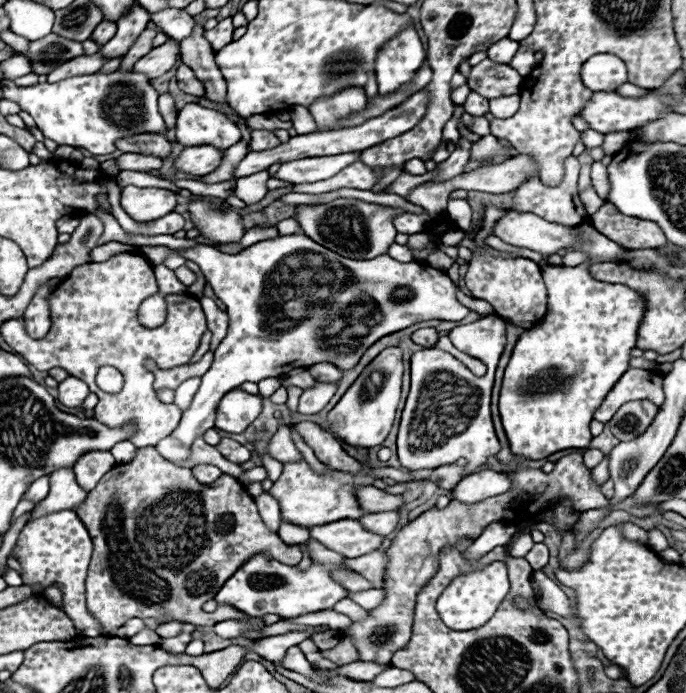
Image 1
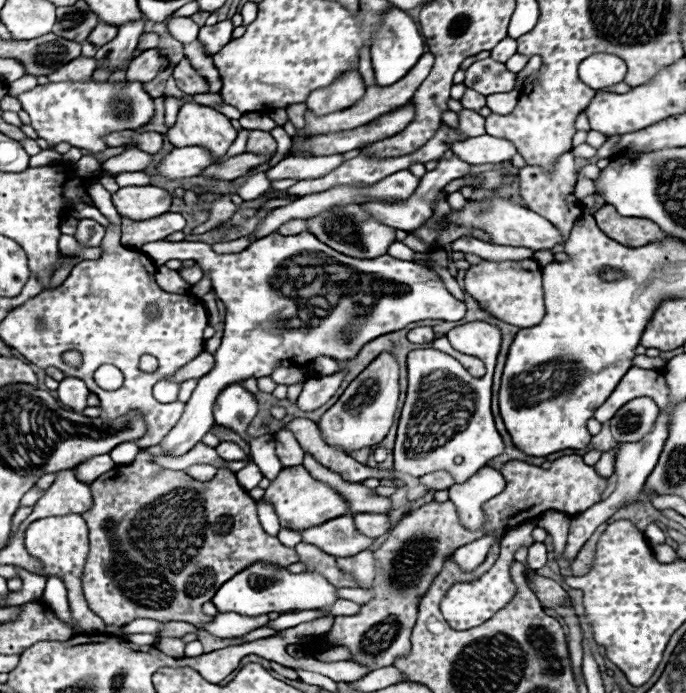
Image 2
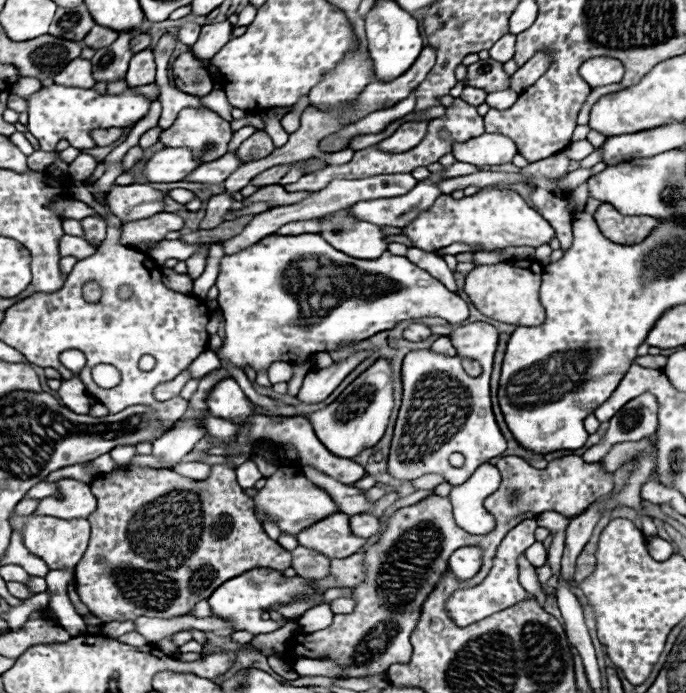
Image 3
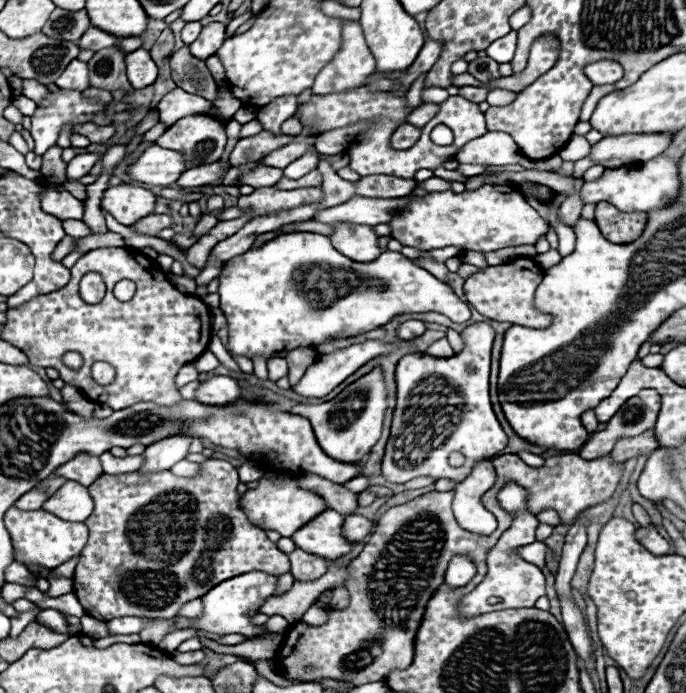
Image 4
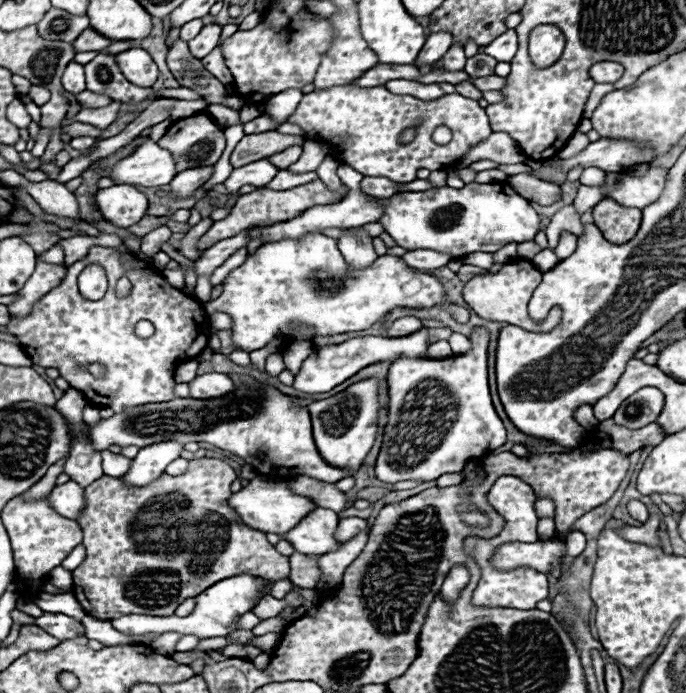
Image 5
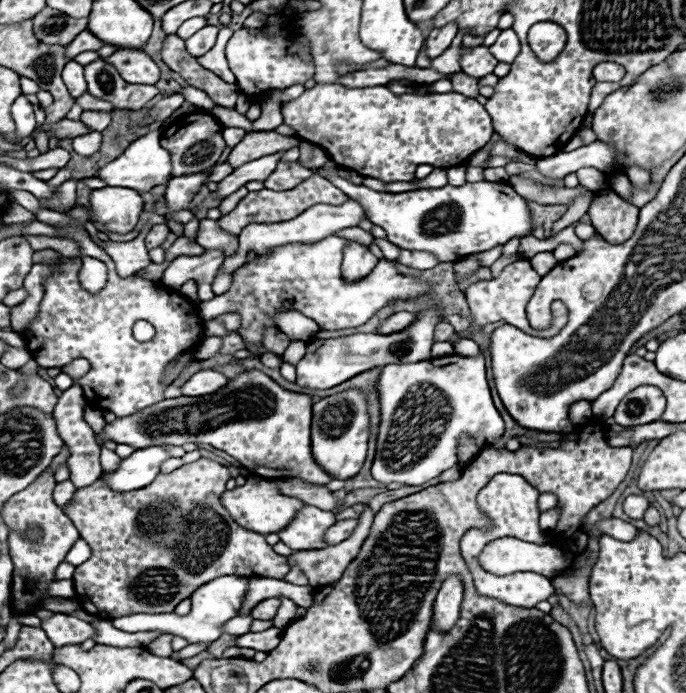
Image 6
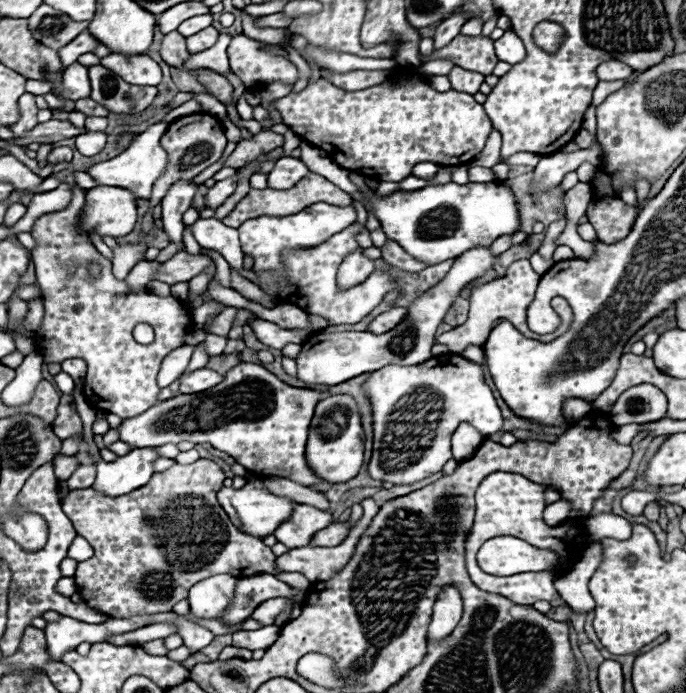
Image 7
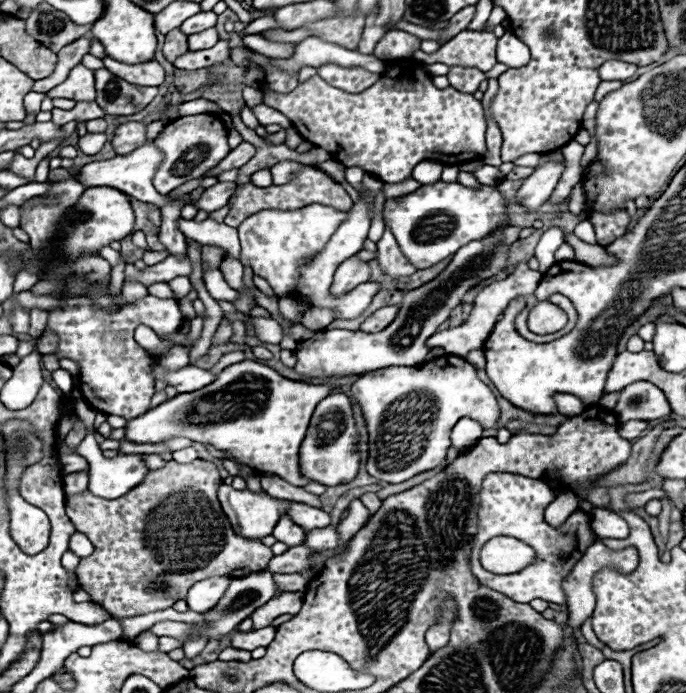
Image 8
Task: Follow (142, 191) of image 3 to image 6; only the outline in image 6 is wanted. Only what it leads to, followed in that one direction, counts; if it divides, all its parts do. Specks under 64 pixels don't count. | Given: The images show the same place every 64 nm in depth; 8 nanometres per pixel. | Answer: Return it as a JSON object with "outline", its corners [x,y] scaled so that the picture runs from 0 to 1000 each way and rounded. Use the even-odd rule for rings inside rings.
{"outline":[[[143,271],[131,280],[134,317],[152,323],[157,335],[187,338],[201,323],[207,306],[207,283],[190,271]]]}

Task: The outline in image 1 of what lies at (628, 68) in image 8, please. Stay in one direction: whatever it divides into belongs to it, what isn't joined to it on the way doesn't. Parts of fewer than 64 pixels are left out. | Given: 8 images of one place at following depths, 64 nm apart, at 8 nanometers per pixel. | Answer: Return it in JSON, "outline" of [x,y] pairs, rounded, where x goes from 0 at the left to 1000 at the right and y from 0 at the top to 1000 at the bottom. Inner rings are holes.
{"outline":[[[869,78],[848,92],[848,118],[863,133],[895,133],[913,113],[913,92],[895,78]]]}

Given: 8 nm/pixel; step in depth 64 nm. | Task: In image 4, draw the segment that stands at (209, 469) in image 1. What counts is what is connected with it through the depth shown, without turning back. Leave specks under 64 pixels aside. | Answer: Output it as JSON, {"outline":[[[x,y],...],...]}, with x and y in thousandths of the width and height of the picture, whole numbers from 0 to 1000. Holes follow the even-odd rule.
{"outline":[[[274,664],[257,667],[248,678],[251,678],[257,687],[283,687],[283,684],[289,684],[289,672],[286,672],[283,667],[274,667]]]}

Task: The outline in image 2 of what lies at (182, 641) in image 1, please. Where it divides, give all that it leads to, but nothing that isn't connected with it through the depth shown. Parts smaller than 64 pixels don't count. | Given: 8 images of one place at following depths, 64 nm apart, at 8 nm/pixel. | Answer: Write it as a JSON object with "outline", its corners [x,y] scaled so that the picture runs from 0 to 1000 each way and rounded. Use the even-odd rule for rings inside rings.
{"outline":[[[230,921],[227,935],[245,947],[268,947],[268,926],[259,921]]]}

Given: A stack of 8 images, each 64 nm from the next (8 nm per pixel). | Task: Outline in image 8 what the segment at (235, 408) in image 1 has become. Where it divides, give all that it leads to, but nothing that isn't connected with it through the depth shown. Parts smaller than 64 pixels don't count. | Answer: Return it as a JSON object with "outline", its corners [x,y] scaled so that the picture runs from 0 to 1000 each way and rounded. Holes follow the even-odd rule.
{"outline":[[[224,528],[222,543],[224,548],[242,548],[242,554],[254,557],[259,566],[283,566],[315,548],[315,543],[289,528],[268,528],[259,534],[242,534],[236,528]]]}

